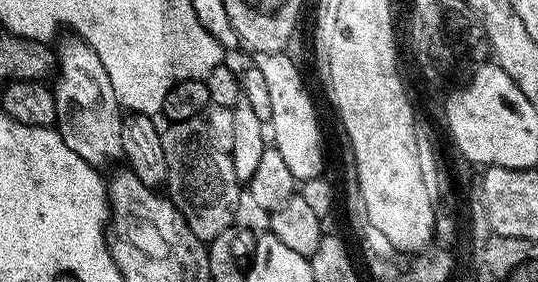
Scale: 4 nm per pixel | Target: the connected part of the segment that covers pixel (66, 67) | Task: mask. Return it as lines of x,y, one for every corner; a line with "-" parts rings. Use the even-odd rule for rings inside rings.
72,32
56,43
55,53
57,86
52,87
57,109
55,129
59,136
63,136
63,144
94,168
101,168
112,158
120,159
123,107
117,102
103,62
83,39

